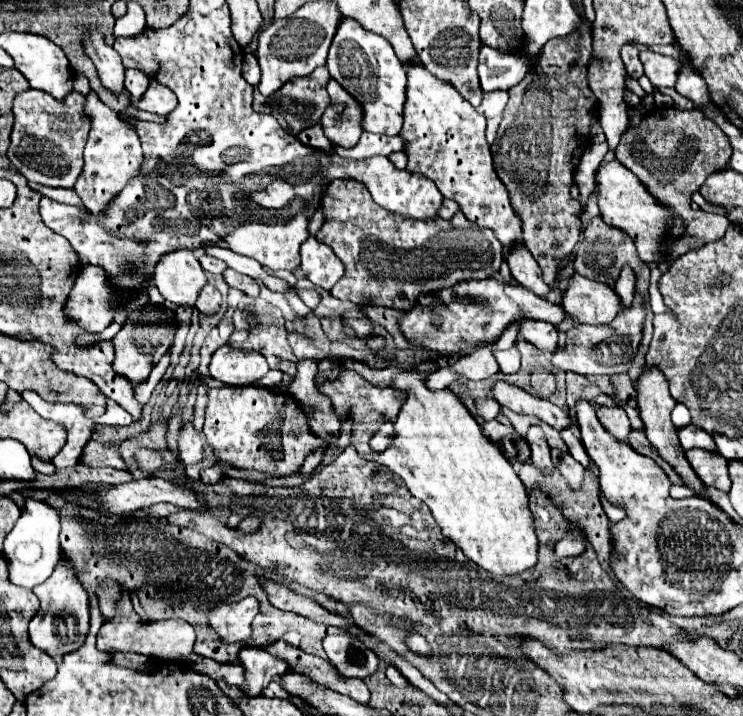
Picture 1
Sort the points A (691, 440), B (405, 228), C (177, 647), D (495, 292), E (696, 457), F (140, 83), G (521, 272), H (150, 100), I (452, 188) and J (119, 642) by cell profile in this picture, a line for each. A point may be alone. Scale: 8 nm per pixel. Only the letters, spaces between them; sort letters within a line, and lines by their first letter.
A
B
C J
D
E
F
G
H
I

